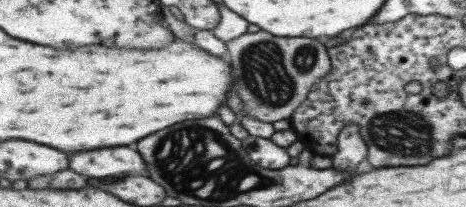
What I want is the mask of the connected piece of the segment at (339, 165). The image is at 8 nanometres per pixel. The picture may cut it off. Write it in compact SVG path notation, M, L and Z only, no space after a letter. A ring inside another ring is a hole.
M345 124L336 136L336 150L333 154L335 170L353 170L365 158L366 144L356 124Z

